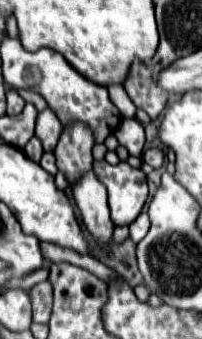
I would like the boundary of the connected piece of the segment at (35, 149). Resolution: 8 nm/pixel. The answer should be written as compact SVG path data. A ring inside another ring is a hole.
M34 136L28 144L26 144L26 148L24 148L24 152L26 152L26 156L30 158L30 160L34 160L34 162L38 162L40 158L42 158L42 144L40 144L40 140Z

